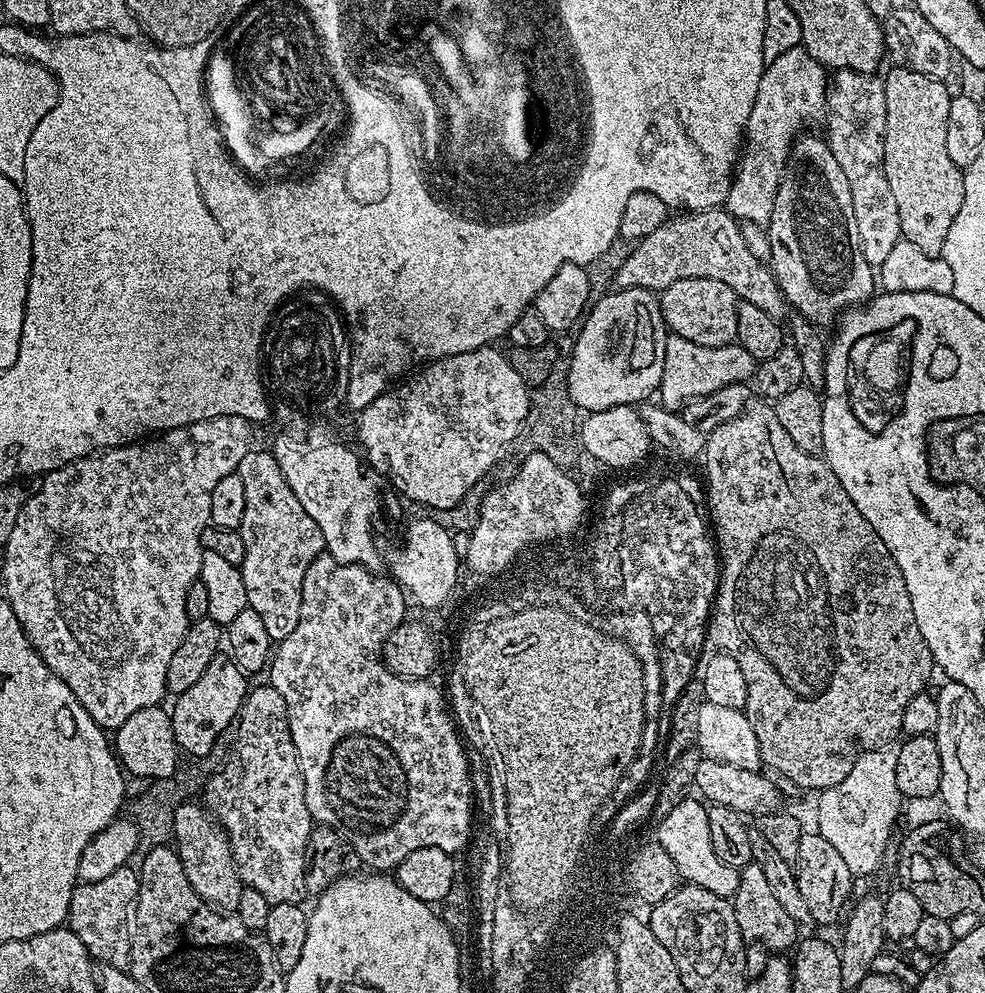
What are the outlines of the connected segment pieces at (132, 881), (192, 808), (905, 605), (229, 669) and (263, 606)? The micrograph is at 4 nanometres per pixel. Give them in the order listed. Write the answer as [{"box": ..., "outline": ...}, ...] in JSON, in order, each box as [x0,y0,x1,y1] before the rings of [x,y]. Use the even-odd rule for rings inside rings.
[{"box":[66,866,140,966],"outline":[[[132,866],[114,870],[114,874],[98,878],[98,882],[81,883],[74,889],[66,924],[74,934],[78,934],[78,938],[82,938],[82,946],[86,946],[93,961],[108,966],[113,963],[112,956],[131,957],[134,924],[130,913],[139,893],[140,878],[137,869]]]},{"box":[172,803,245,914],"outline":[[[203,803],[180,804],[174,814],[172,835],[176,853],[182,862],[182,870],[186,870],[186,878],[190,878],[190,886],[194,886],[198,898],[225,914],[235,913],[245,885],[240,880],[232,857],[232,844],[216,817]]]},{"box":[702,402,934,790],"outline":[[[768,402],[756,403],[749,403],[744,412],[738,414],[738,418],[730,418],[730,422],[707,433],[704,442],[702,480],[706,485],[710,524],[714,529],[714,543],[722,565],[716,603],[713,603],[710,613],[710,632],[724,640],[723,651],[735,658],[746,678],[746,706],[742,711],[754,730],[754,738],[758,740],[761,761],[767,767],[769,764],[777,777],[785,776],[790,783],[800,788],[823,790],[838,786],[838,782],[850,774],[854,762],[858,762],[863,752],[887,748],[895,736],[901,735],[902,714],[906,705],[910,703],[910,698],[929,687],[927,684],[934,673],[934,661],[926,646],[926,638],[922,638],[922,630],[918,630],[918,618],[914,618],[914,606],[910,602],[910,590],[906,590],[906,578],[902,578],[898,562],[894,562],[890,550],[886,550],[886,542],[882,542],[874,526],[862,518],[862,510],[850,502],[850,494],[842,490],[838,474],[834,474],[823,455],[811,456],[806,454],[806,450],[798,450],[790,434],[782,430],[782,422],[778,422],[775,407]]]},{"box":[170,655,250,758],"outline":[[[217,655],[210,666],[206,666],[206,674],[190,686],[190,690],[179,693],[175,697],[176,705],[170,708],[174,738],[179,751],[188,758],[210,754],[210,746],[218,742],[218,738],[226,729],[233,727],[239,717],[244,698],[250,691],[249,677],[227,655]]]},{"box":[238,450,325,642],"outline":[[[249,450],[238,471],[246,489],[246,514],[242,514],[238,529],[242,546],[246,546],[246,558],[238,567],[242,582],[246,582],[248,607],[262,618],[272,641],[279,642],[294,634],[294,626],[298,626],[306,570],[325,551],[322,530],[302,510],[302,502],[294,498],[294,490],[290,490],[271,451]]]}]

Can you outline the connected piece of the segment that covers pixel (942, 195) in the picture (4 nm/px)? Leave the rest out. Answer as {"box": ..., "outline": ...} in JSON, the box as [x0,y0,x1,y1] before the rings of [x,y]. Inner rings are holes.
{"box":[883,67,964,255],"outline":[[[893,67],[889,76],[883,77],[886,94],[886,134],[884,135],[884,173],[890,182],[890,191],[898,206],[900,235],[914,242],[922,254],[941,255],[946,246],[946,234],[962,206],[964,193],[964,174],[946,154],[946,118],[950,118],[950,102],[953,93],[948,92],[948,84],[935,80],[915,70]]]}

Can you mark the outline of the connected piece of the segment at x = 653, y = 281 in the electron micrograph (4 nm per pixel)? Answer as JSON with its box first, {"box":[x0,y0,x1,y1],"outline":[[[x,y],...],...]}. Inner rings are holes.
{"box":[615,207,788,321],"outline":[[[721,207],[675,215],[635,243],[635,249],[616,272],[615,285],[619,289],[640,288],[661,292],[675,281],[686,278],[714,278],[734,290],[739,301],[756,305],[758,310],[781,321],[788,314],[787,300],[771,267],[754,254],[739,227],[739,221]]]}

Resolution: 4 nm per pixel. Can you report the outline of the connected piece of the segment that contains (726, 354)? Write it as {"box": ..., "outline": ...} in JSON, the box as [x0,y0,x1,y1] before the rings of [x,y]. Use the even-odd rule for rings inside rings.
{"box":[658,335,753,410],"outline":[[[669,335],[665,342],[664,369],[658,389],[658,400],[669,410],[680,410],[689,400],[714,394],[714,390],[722,390],[722,386],[747,381],[753,372],[752,355],[739,342],[722,346],[698,346],[698,342]]]}

